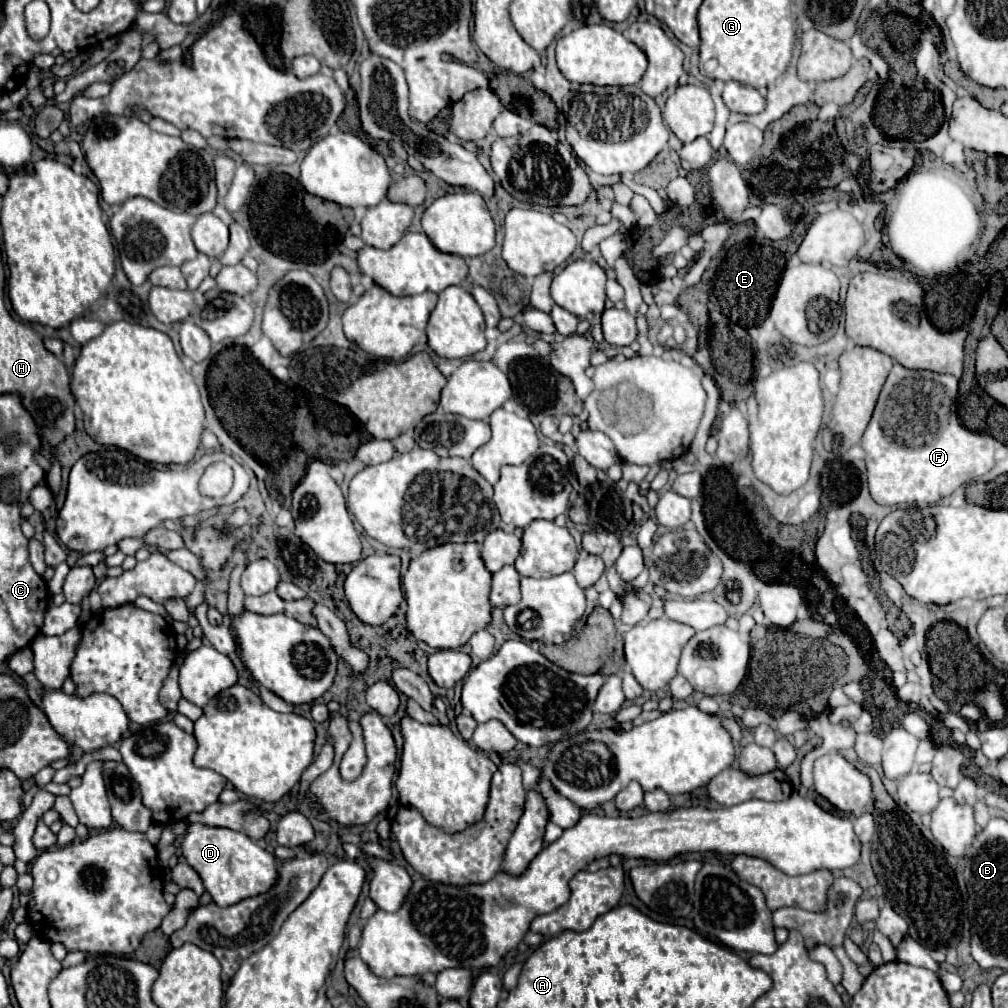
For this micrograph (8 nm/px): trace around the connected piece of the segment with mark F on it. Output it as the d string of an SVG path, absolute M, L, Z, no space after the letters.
M893 364L889 378L877 400L873 418L861 438L861 448L865 450L869 492L877 504L893 506L907 502L935 504L941 498L953 494L959 486L967 486L987 474L993 468L995 438L985 434L969 432L961 426L955 414L955 396L959 380L947 374L935 374L927 370L907 370L901 364Z

